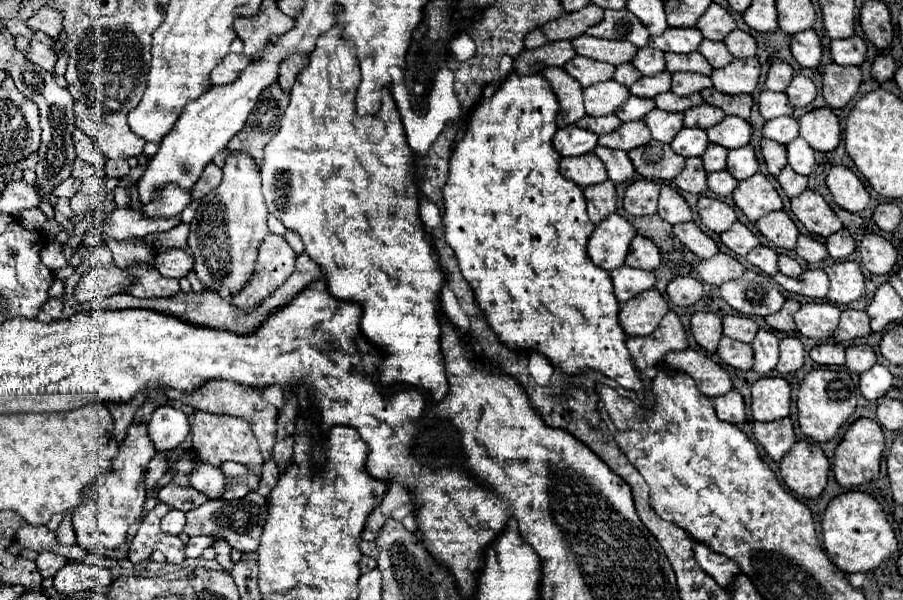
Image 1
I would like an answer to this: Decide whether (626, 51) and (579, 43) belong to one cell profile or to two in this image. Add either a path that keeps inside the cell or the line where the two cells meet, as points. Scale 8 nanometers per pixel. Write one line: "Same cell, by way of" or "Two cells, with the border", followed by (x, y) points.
Same cell, by way of (603, 46)

